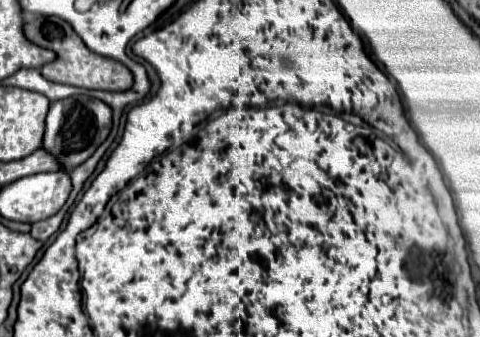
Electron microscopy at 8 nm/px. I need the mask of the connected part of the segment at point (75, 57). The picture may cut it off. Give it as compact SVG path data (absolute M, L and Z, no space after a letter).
M37 18L33 22L25 24L25 36L35 42L37 46L49 48L57 54L57 60L43 66L41 74L51 80L51 82L59 82L59 84L69 84L69 86L79 86L79 88L91 88L91 90L129 90L133 86L133 74L131 70L111 58L99 56L95 52L91 52L83 40L75 34L75 30L61 18Z

